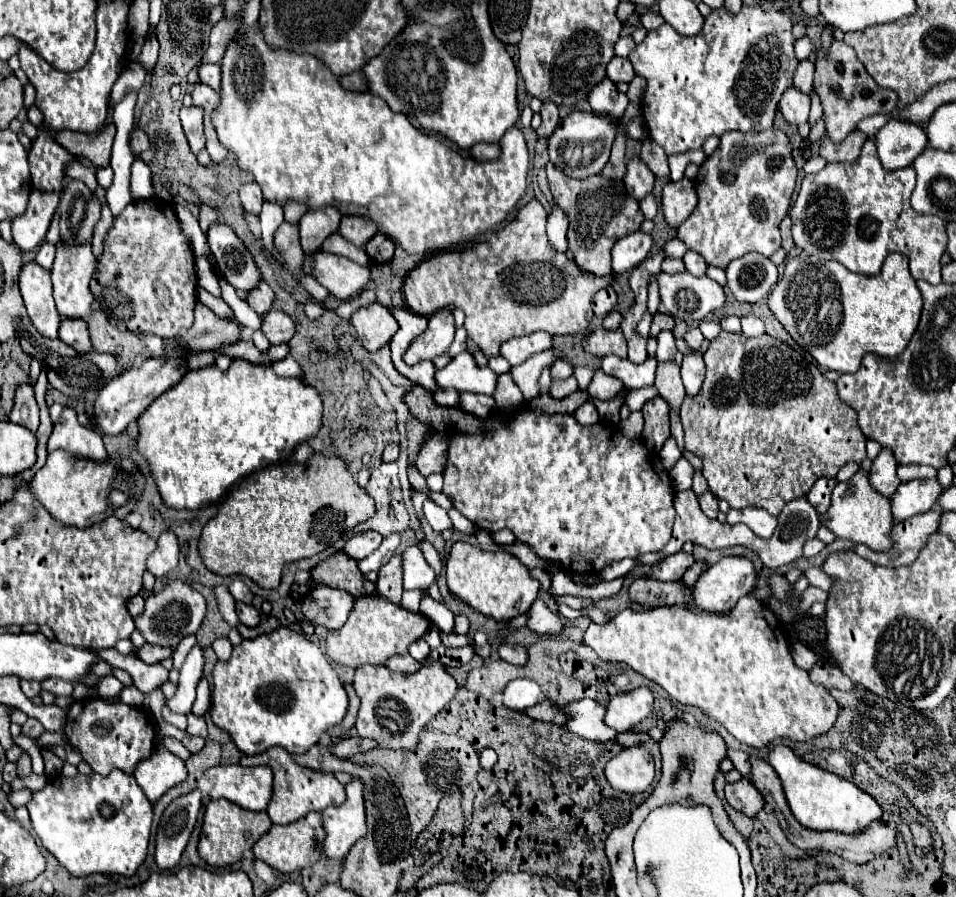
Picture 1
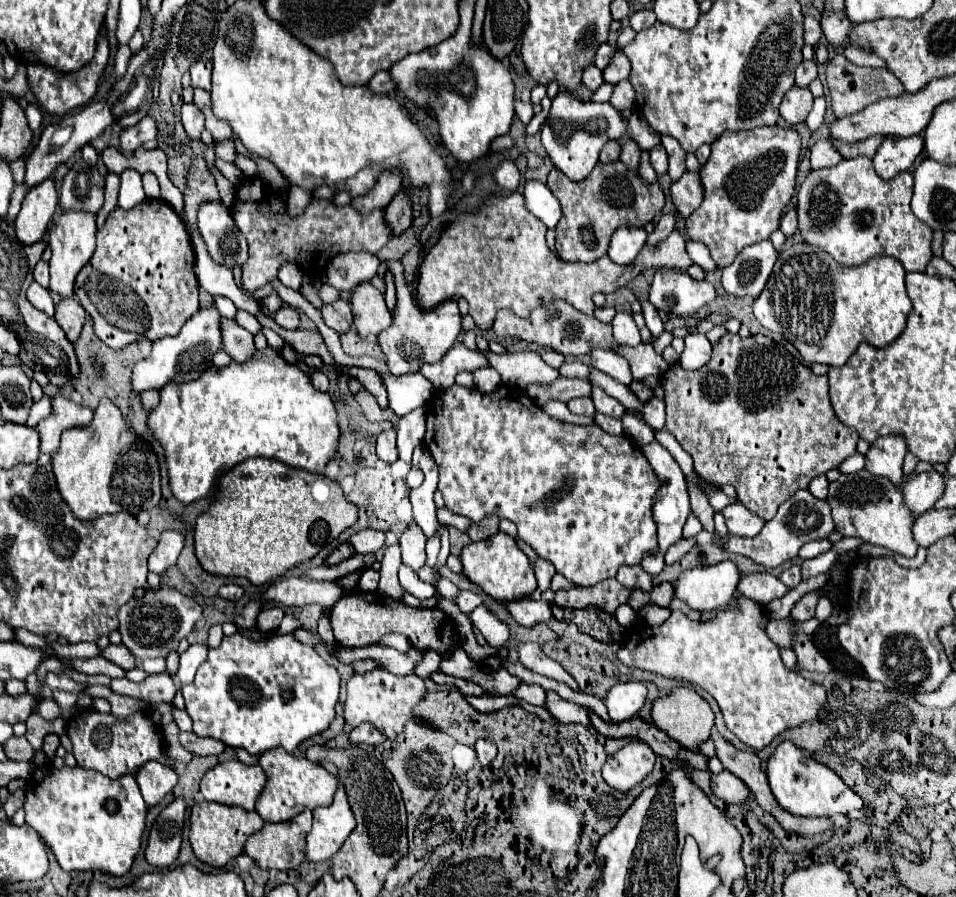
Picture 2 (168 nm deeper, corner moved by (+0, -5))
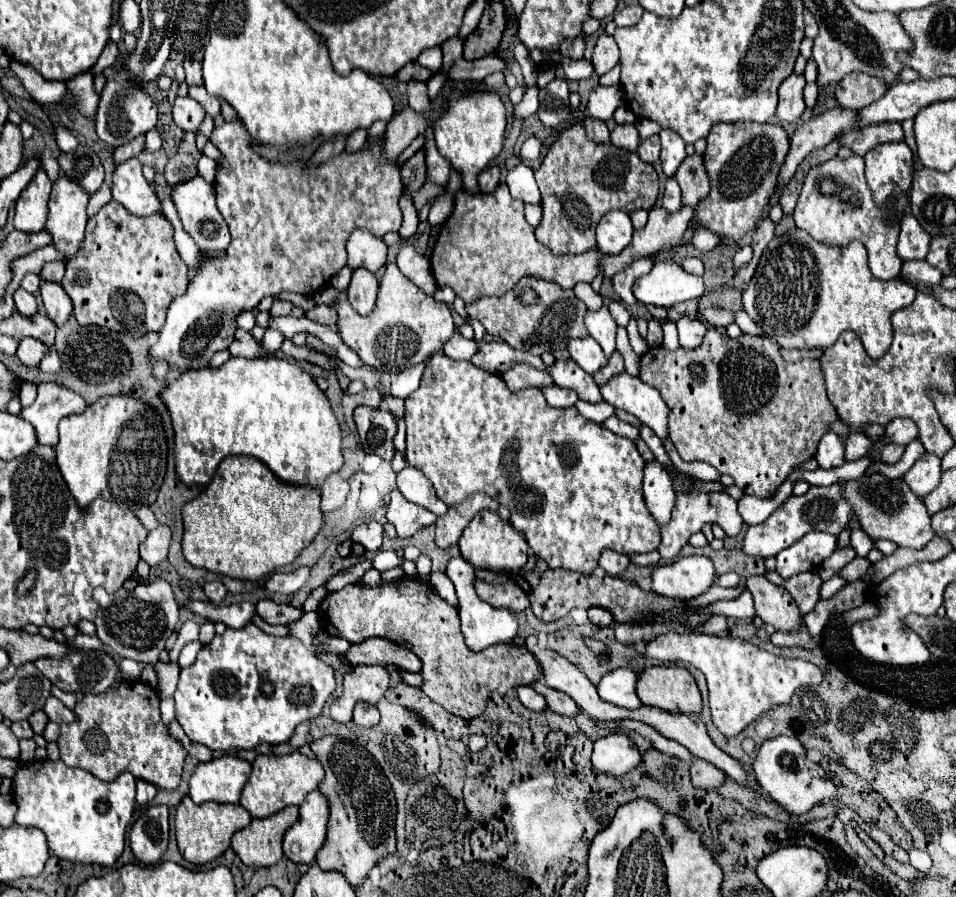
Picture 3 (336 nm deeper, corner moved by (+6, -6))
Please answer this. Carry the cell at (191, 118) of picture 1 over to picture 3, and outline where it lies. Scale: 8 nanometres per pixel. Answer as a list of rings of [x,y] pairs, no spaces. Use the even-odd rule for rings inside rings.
[[[176,97],[172,113],[174,123],[184,131],[196,131],[204,119],[204,109],[190,97]]]

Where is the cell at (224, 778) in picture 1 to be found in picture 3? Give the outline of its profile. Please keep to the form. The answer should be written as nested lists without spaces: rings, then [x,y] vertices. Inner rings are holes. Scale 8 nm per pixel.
[[[224,755],[200,763],[190,777],[190,797],[198,805],[206,801],[238,805],[250,771],[252,765],[236,755]]]

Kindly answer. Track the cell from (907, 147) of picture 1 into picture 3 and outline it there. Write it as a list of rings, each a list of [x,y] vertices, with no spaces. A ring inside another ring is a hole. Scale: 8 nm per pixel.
[[[904,141],[882,143],[864,155],[866,161],[866,181],[878,205],[896,197],[898,219],[904,215],[906,193],[912,181],[912,151]]]

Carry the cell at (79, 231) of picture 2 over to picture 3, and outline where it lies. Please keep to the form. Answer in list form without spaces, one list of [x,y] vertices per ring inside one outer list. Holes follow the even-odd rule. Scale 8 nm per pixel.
[[[64,175],[54,181],[44,229],[50,233],[56,251],[62,255],[62,263],[76,257],[82,247],[88,221],[86,205],[88,195],[84,189],[76,187],[74,181],[66,179]]]

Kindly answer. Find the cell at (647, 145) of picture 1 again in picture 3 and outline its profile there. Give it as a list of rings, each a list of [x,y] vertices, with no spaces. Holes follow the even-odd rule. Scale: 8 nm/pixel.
[[[652,135],[650,139],[646,139],[640,147],[638,147],[638,155],[644,163],[654,165],[660,159],[660,139],[658,135]]]

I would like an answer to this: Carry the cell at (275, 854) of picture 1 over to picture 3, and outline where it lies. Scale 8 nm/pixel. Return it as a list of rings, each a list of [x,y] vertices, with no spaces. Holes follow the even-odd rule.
[[[286,807],[272,817],[252,819],[252,823],[234,833],[232,849],[248,867],[272,867],[282,857],[282,839],[284,833],[300,819],[298,807]]]

